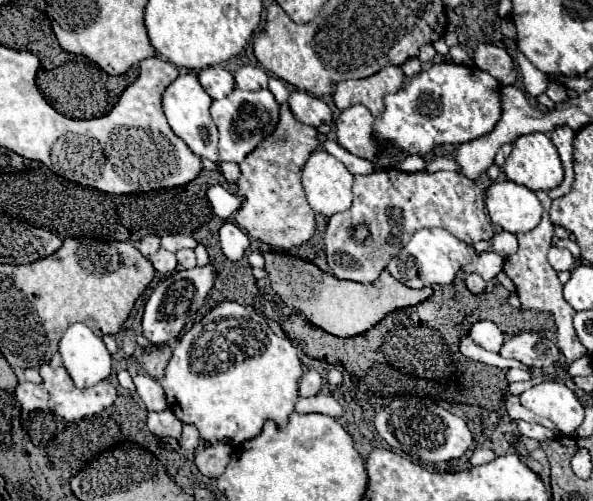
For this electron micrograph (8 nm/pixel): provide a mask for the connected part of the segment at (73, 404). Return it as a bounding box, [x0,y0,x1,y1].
[40,365,116,421]

